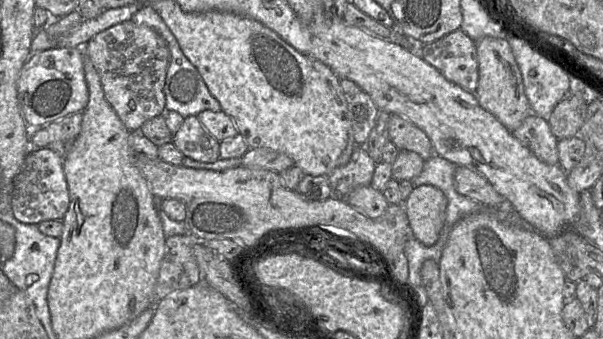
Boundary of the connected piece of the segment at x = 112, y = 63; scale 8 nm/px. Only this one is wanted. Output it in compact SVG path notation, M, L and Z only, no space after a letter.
M128 20L97 33L86 43L85 51L99 74L105 99L129 131L140 131L144 122L166 112L163 88L170 54L161 35Z

